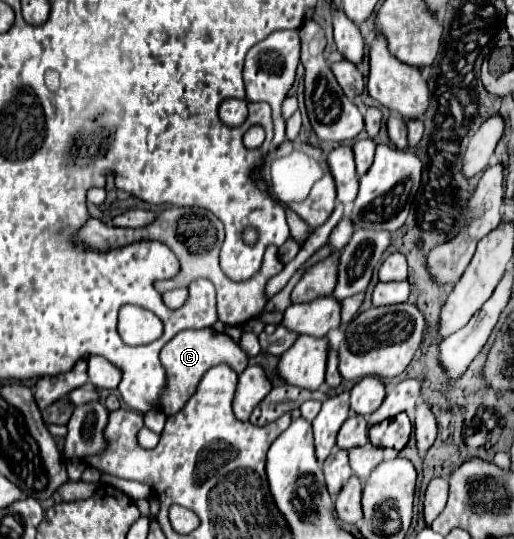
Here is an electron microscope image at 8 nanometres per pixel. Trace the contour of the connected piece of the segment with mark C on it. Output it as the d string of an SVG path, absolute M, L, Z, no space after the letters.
M201 328L201 330L183 330L183 332L175 334L175 338L169 340L161 350L161 364L167 370L167 390L161 398L161 410L167 416L173 416L195 394L197 384L201 382L201 378L205 376L205 372L209 368L213 368L217 364L227 364L237 374L241 374L245 370L245 366L249 364L249 360L241 352L239 344L235 344L235 340L229 334L215 332L213 328Z

